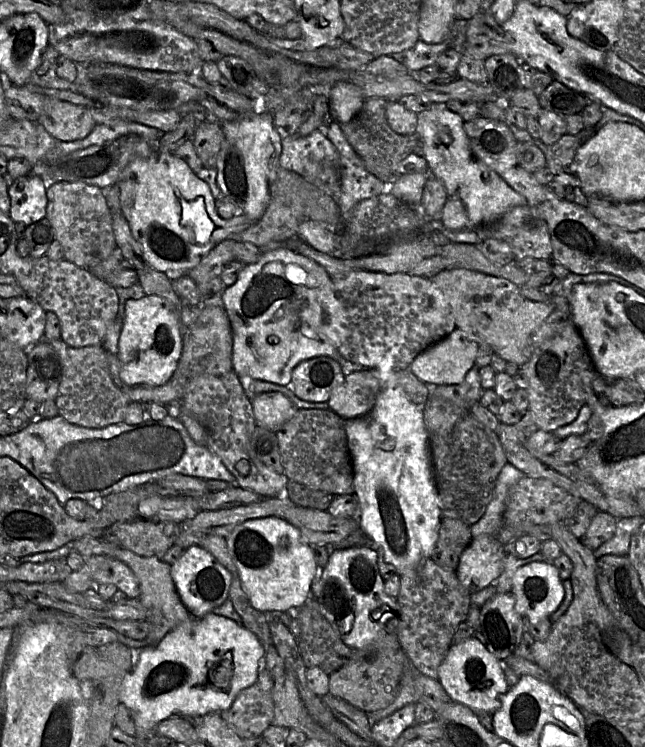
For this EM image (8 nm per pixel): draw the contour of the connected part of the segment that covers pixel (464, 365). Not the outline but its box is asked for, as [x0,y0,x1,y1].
[410,327,479,386]

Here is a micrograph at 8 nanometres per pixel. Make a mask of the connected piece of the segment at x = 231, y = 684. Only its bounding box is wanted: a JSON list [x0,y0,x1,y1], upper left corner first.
[120,613,265,731]

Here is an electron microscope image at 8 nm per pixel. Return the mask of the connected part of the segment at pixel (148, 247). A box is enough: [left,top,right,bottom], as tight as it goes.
[116,150,253,280]

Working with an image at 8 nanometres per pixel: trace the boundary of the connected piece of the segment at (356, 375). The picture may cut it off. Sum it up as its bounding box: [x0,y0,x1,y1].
[329,369,382,420]

